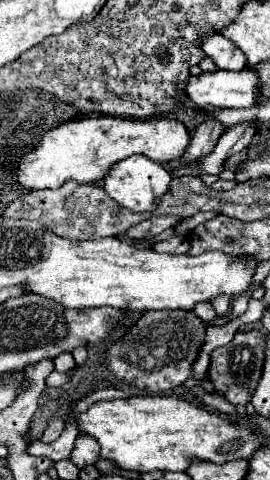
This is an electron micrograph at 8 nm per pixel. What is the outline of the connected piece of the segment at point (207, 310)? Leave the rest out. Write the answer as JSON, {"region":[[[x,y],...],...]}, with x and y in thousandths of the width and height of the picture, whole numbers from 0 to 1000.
{"region":[[[741,631],[741,635],[726,635],[726,640],[719,640],[719,652],[726,652],[748,669],[763,669],[763,673],[778,673],[778,669],[800,660],[793,640],[785,640],[778,631]]]}

